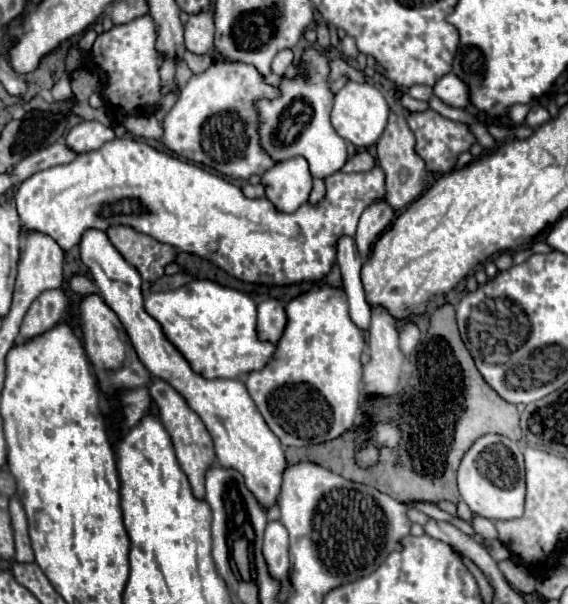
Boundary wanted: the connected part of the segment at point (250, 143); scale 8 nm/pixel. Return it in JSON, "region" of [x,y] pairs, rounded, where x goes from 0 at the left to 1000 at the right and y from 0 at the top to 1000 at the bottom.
{"region":[[[377,103],[363,119],[342,123],[317,149],[310,172],[285,199],[289,222],[282,235],[317,262],[363,272],[398,291],[430,298],[444,288],[461,291],[482,275],[482,265],[454,235],[454,185],[447,182],[447,166],[486,159],[489,149],[472,142],[444,106]]]}

